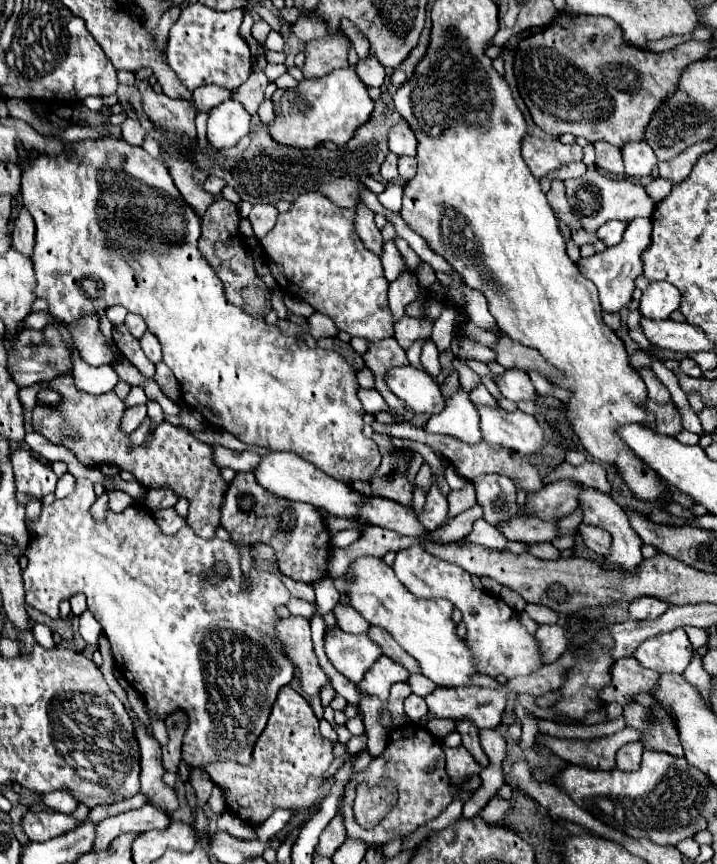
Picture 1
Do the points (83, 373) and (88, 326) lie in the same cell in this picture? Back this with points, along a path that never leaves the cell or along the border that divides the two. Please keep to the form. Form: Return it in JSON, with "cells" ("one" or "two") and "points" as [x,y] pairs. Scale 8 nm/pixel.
{"cells":"two","points":[[59,323],[70,331],[84,362],[95,367],[112,365]]}

